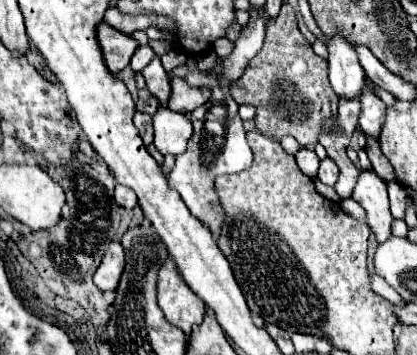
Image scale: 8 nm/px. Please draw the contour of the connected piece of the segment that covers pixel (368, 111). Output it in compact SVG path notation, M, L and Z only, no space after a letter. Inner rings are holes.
M366 86L362 96L360 96L361 111L360 111L360 128L378 138L380 130L382 130L382 124L384 124L384 110L386 110L386 104L374 96L372 92L372 86Z

